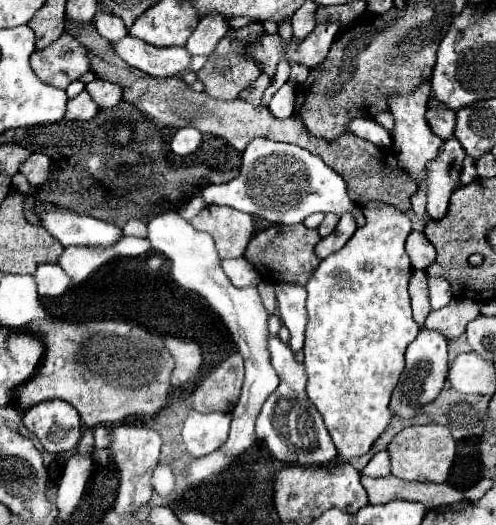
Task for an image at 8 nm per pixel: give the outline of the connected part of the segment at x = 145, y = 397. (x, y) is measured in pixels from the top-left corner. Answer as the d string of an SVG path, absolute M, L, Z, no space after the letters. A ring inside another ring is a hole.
M94 320L82 324L32 322L30 330L34 330L38 336L44 338L46 352L38 372L16 392L16 402L24 410L40 402L60 398L70 402L78 410L82 422L88 428L96 428L96 426L114 426L130 416L152 418L164 408L172 388L170 374L174 370L174 358L166 350L162 336L156 336L136 324L128 324L122 320Z

